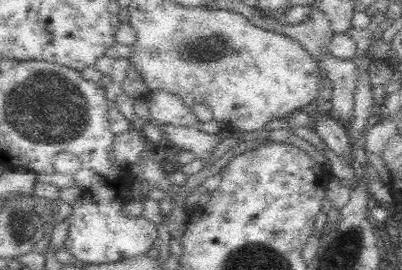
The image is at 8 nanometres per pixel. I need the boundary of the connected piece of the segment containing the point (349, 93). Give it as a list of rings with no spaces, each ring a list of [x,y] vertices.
[[[328,49],[324,50],[321,60],[323,60],[323,68],[326,75],[332,83],[332,110],[329,114],[339,122],[342,126],[349,127],[354,121],[354,95],[358,86],[358,72],[356,69],[356,56],[352,60],[340,60],[332,55]]]

